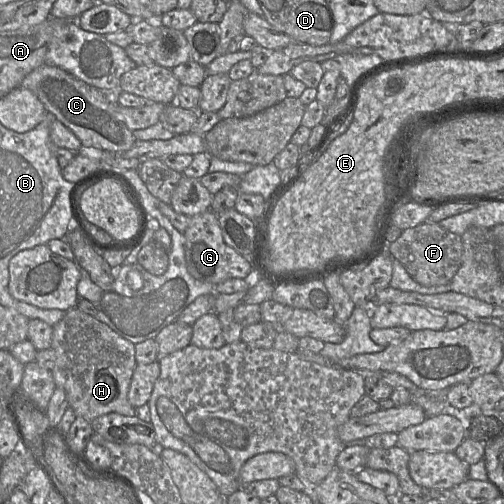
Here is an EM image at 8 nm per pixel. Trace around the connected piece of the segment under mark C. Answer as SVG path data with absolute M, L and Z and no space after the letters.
M45 63L28 74L21 87L32 91L42 102L47 112L53 114L81 141L82 146L123 153L129 150L136 139L116 111L113 95L76 78L49 63Z

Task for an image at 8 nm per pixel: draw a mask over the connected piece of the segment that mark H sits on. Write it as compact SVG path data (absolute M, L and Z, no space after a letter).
M77 307L53 325L51 348L56 354L52 375L56 387L65 391L68 405L76 416L88 422L111 412L135 416L128 391L137 365L135 344L123 338L107 324Z

